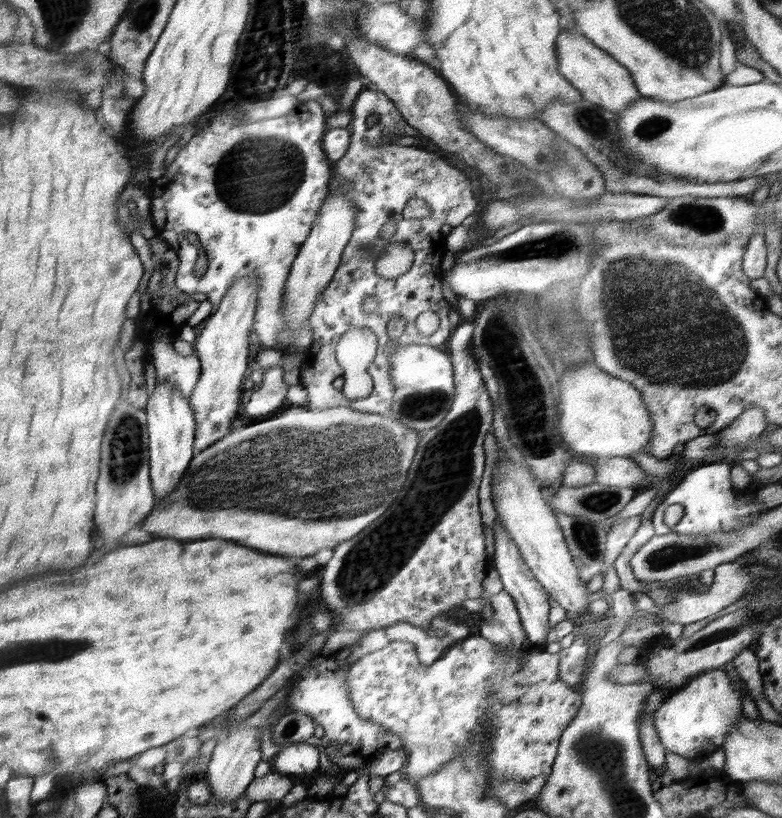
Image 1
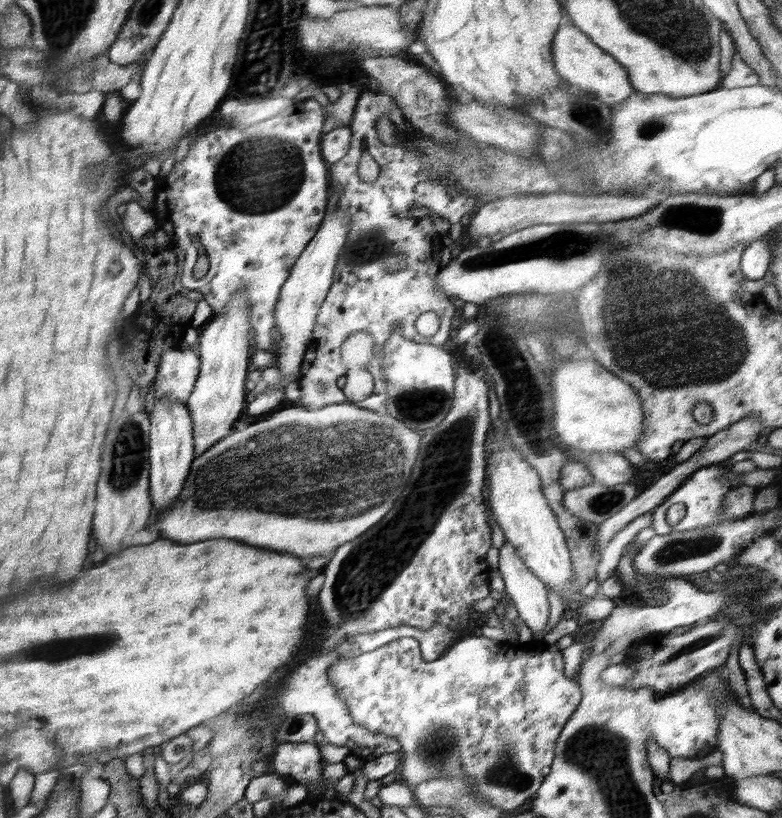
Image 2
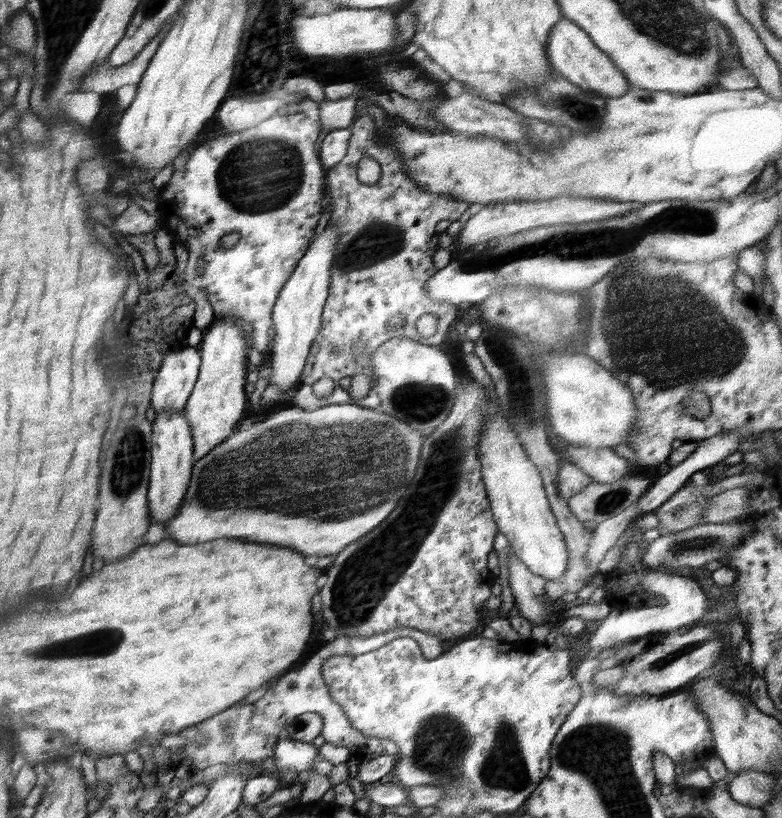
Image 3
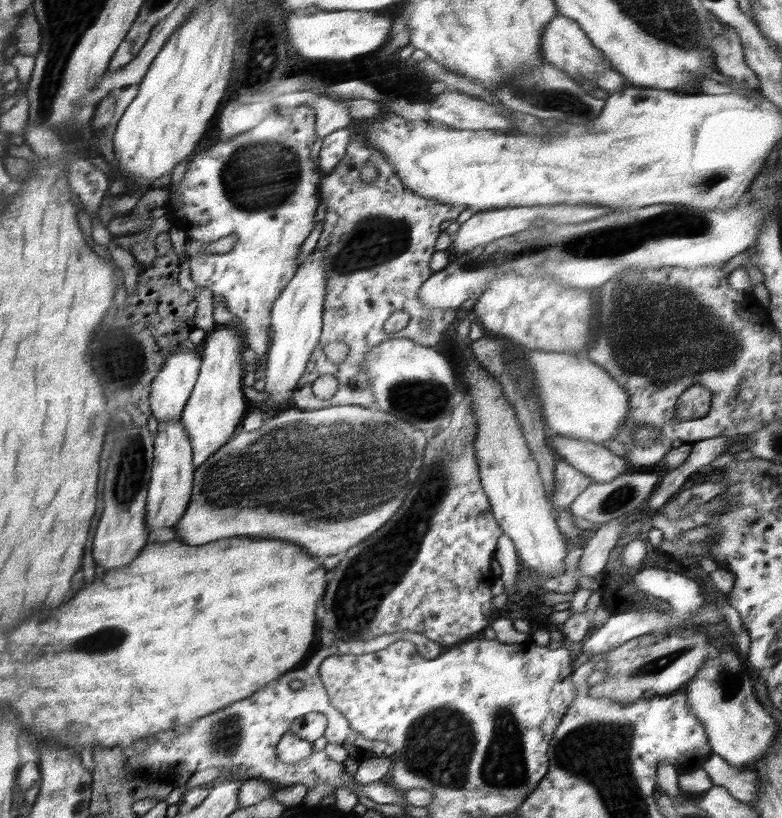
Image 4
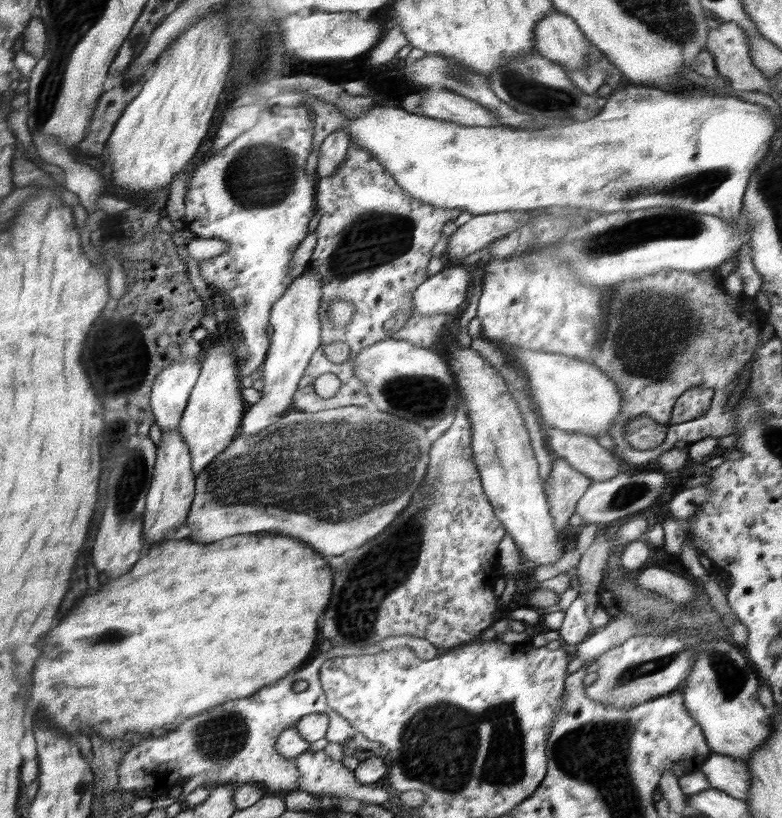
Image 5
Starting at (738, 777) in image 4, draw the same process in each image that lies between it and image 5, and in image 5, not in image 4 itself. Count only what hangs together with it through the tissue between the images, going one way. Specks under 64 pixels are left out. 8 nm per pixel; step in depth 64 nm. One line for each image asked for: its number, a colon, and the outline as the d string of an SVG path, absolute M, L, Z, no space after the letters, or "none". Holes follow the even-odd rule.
5: M711 752L711 756L705 760L705 764L699 770L705 776L709 790L713 788L731 798L745 802L749 786L751 786L749 768L745 762Z

